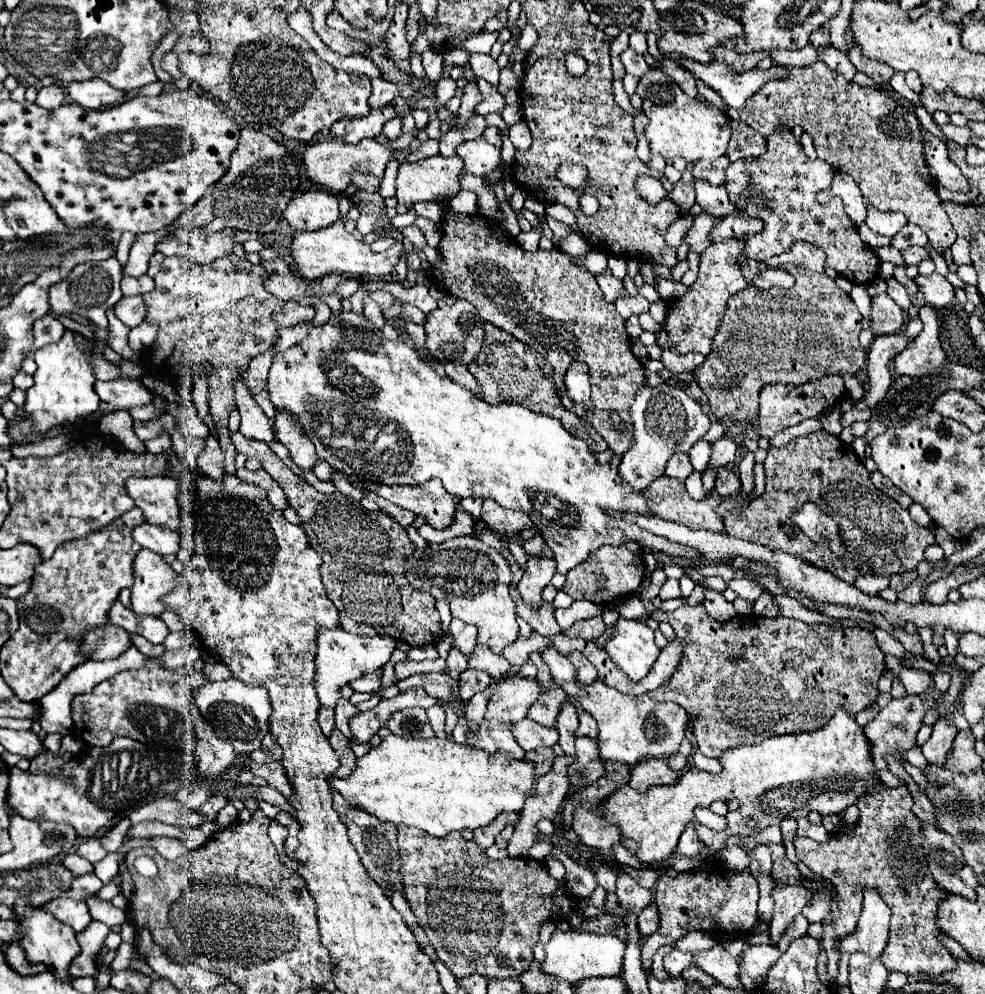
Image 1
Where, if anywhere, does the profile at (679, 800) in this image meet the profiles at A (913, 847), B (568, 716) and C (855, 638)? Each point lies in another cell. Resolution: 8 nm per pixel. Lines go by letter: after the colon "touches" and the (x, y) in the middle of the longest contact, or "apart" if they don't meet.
A: touches (867, 792)
B: apart
C: touches (790, 733)

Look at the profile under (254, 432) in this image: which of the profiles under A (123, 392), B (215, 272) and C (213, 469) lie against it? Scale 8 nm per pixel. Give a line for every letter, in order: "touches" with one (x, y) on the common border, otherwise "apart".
A: apart
B: touches (233, 393)
C: apart

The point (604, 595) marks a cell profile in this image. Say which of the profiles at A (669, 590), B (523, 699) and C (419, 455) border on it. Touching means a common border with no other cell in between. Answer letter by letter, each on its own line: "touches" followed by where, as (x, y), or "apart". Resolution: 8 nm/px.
A: apart
B: apart
C: touches (605, 545)

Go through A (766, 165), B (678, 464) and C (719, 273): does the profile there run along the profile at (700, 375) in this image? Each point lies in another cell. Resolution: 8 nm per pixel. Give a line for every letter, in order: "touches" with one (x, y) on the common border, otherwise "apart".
A: touches (812, 245)
B: apart
C: touches (721, 321)

